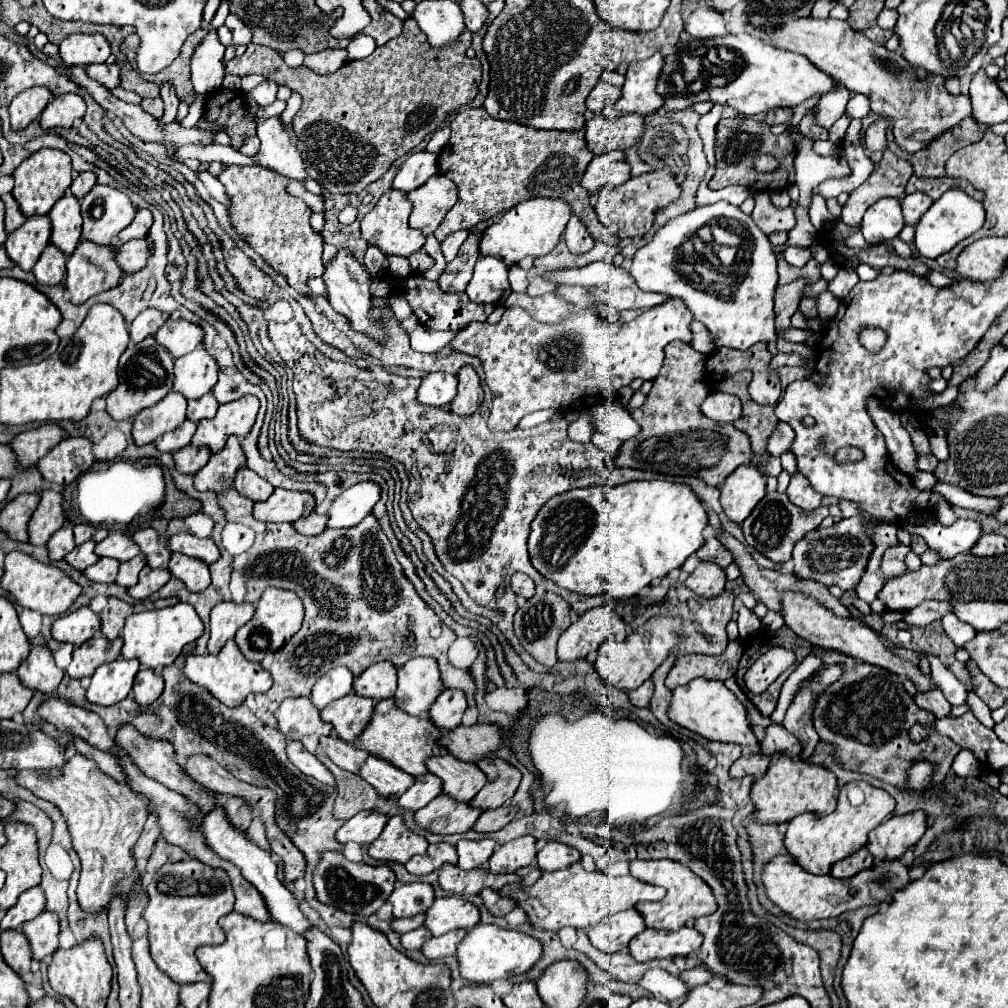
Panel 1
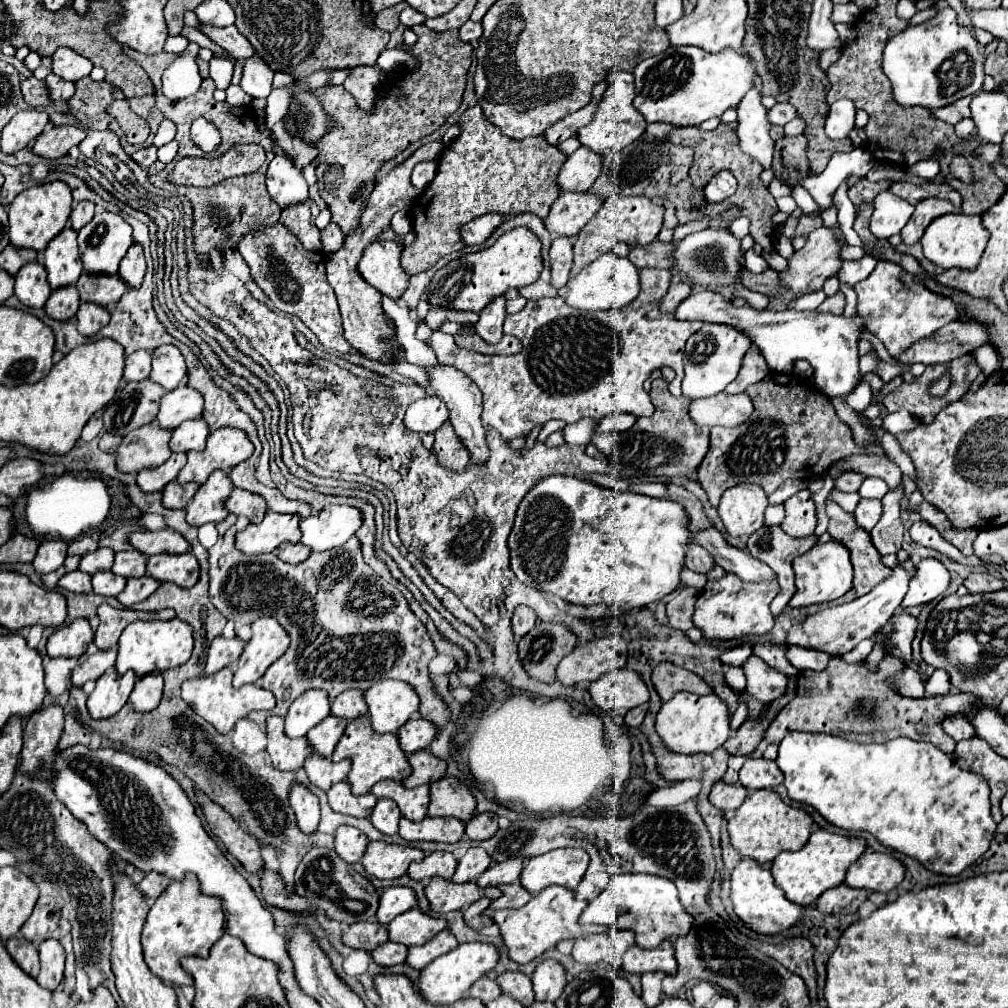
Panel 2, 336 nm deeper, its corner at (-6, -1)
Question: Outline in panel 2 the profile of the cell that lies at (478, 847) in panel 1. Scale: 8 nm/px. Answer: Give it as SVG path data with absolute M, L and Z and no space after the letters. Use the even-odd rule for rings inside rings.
M469 848L469 850L465 852L465 856L459 860L457 872L453 874L451 880L453 880L453 882L459 882L459 884L471 882L471 880L475 880L479 874L483 874L483 872L489 868L491 862L493 862L491 856L489 856L483 848Z

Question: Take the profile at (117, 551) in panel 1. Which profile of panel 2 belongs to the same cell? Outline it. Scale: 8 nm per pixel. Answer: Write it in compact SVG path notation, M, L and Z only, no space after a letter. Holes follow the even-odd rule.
M99 548L99 550L83 556L79 570L89 572L89 574L97 574L97 572L103 572L103 570L111 570L113 556L115 556L115 552L111 548Z

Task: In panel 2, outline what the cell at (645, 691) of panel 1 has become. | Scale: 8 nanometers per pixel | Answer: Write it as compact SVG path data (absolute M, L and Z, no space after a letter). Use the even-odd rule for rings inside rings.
M645 702L645 704L637 706L637 708L631 708L631 710L627 712L627 716L625 716L625 724L627 724L629 728L637 728L637 726L641 726L641 722L643 722L647 710L649 710L649 702Z

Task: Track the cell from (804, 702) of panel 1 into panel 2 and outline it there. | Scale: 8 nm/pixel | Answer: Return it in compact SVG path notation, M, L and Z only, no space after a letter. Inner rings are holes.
M789 732L781 744L779 744L779 754L777 754L777 766L781 768L783 776L785 776L785 786L789 792L789 798L797 800L797 802L805 802L811 804L813 808L817 808L821 812L821 816L825 820L829 820L831 824L845 828L845 830L867 830L871 834L875 834L879 838L879 842L883 846L889 846L897 852L903 852L907 856L917 858L927 870L937 872L937 874L945 874L945 876L959 876L965 868L969 868L977 858L981 858L987 850L989 850L989 842L995 834L995 822L989 814L989 786L985 780L979 778L979 774L973 772L965 772L961 770L955 760L951 760L947 754L943 754L937 746L929 744L929 742L915 742L909 738L895 738L891 742L885 744L859 744L859 742L849 742L837 736L827 736L827 734L813 734L813 732Z

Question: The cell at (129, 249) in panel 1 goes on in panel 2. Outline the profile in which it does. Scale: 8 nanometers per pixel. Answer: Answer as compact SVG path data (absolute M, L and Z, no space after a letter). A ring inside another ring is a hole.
M83 272L77 280L77 290L81 296L81 302L95 302L101 306L109 306L117 302L123 292L127 290L125 282L119 278L119 274L87 274Z

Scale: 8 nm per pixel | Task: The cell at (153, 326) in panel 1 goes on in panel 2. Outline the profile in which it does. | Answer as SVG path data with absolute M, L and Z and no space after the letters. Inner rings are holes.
M137 350L125 358L125 380L145 380L151 372L151 352Z

